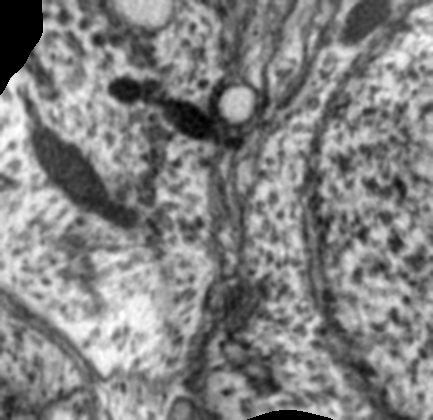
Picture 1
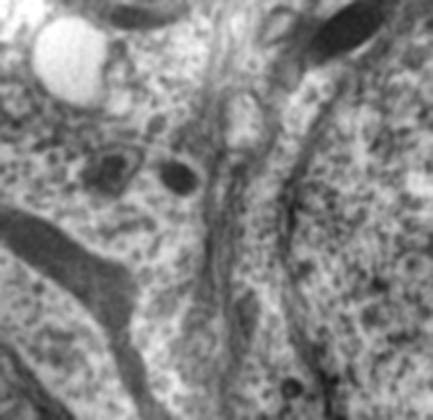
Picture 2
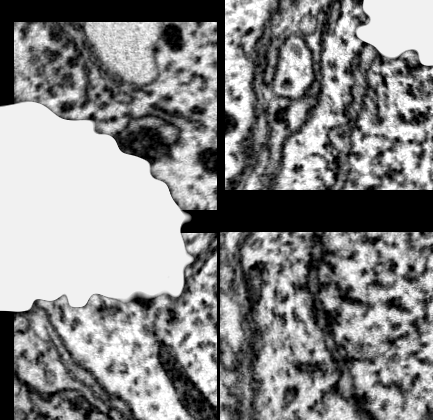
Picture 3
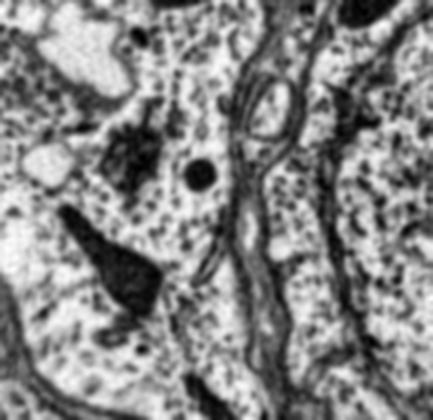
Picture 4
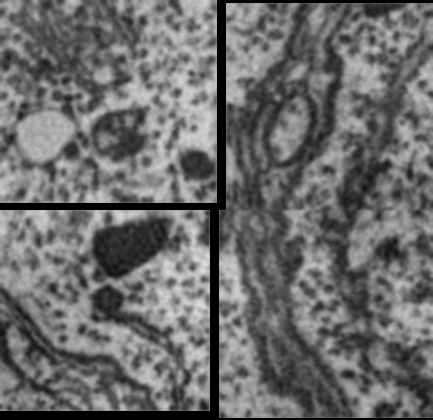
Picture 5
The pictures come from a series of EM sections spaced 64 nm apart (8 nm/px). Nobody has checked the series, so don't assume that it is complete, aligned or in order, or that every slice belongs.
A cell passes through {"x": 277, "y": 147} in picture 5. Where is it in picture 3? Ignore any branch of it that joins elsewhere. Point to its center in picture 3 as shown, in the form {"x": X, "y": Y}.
{"x": 295, "y": 69}

